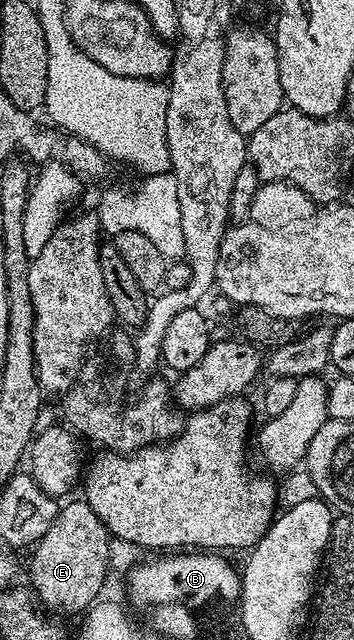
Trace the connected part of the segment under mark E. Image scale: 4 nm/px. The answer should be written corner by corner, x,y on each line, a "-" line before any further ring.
84,500
69,502
58,509
51,528
32,547
33,555
29,558
29,582
38,603
46,611
57,614
77,614
89,609
94,602
102,597
101,589
105,586
105,577
111,574
109,569
109,529
95,516
95,512

